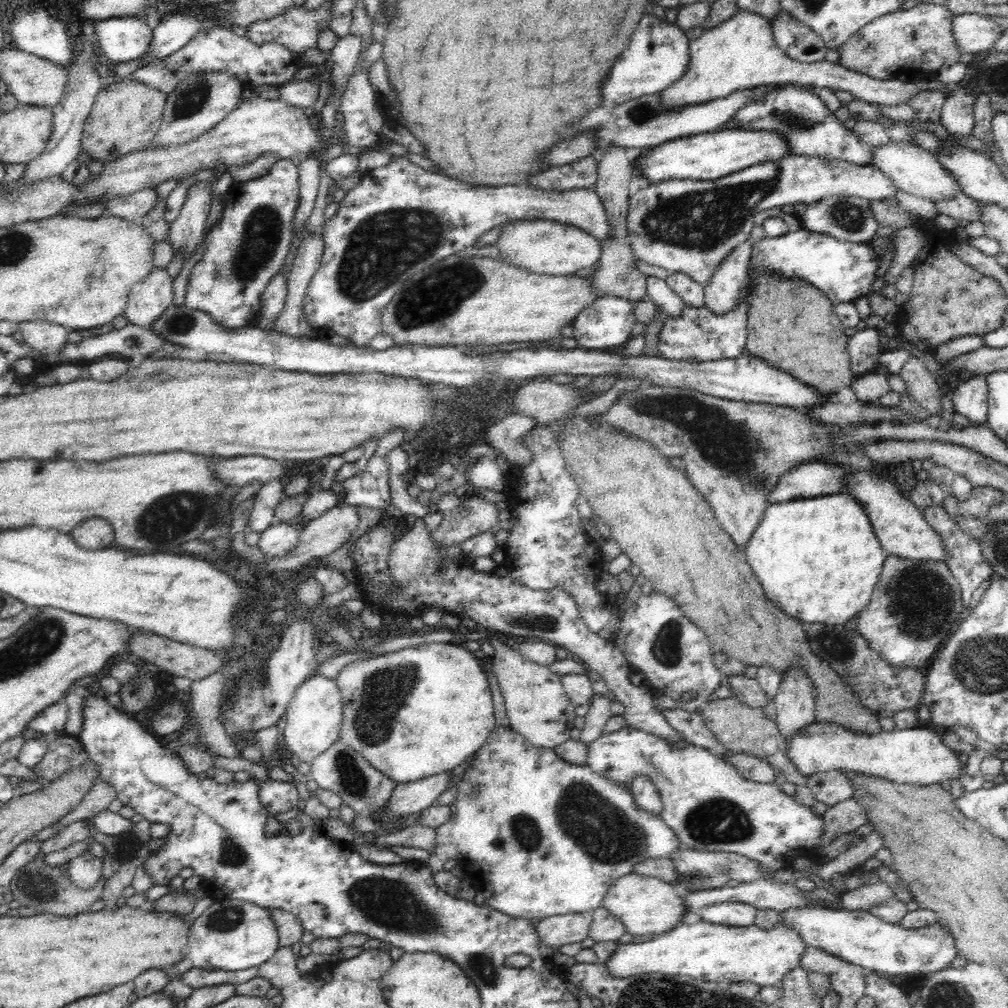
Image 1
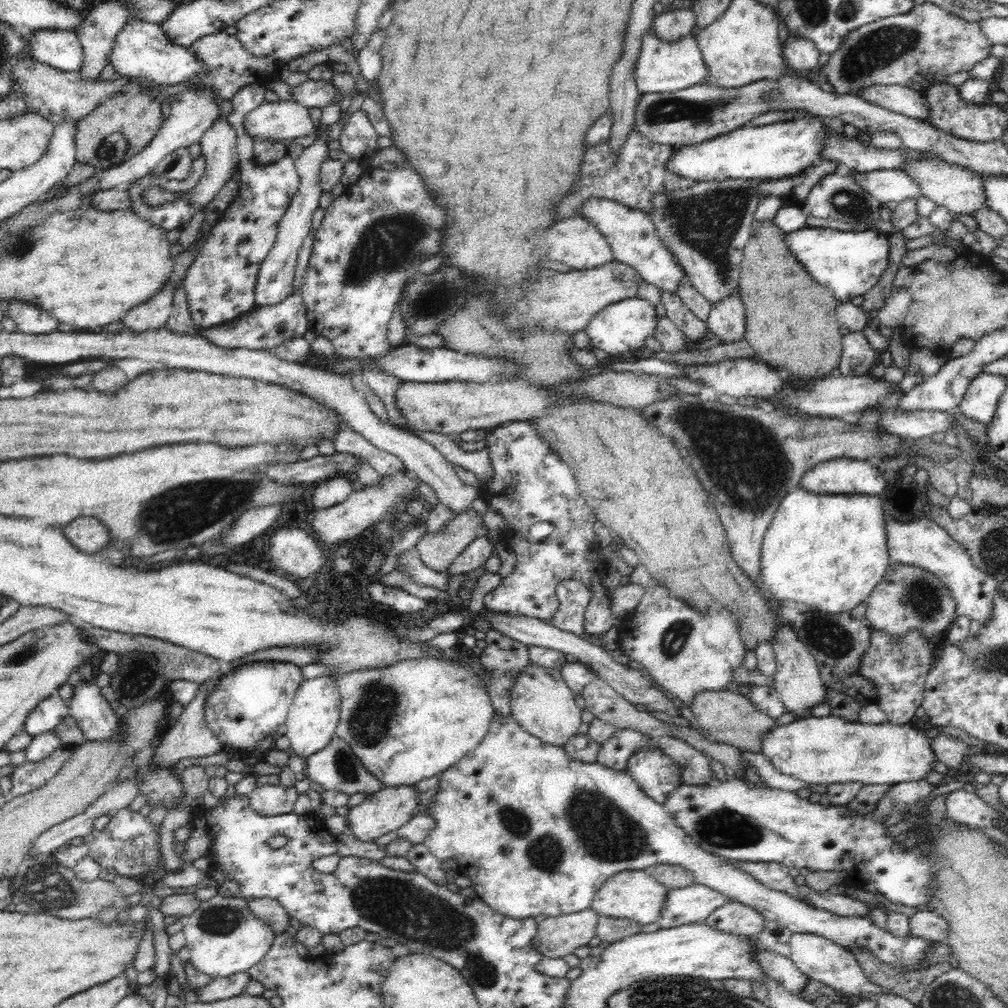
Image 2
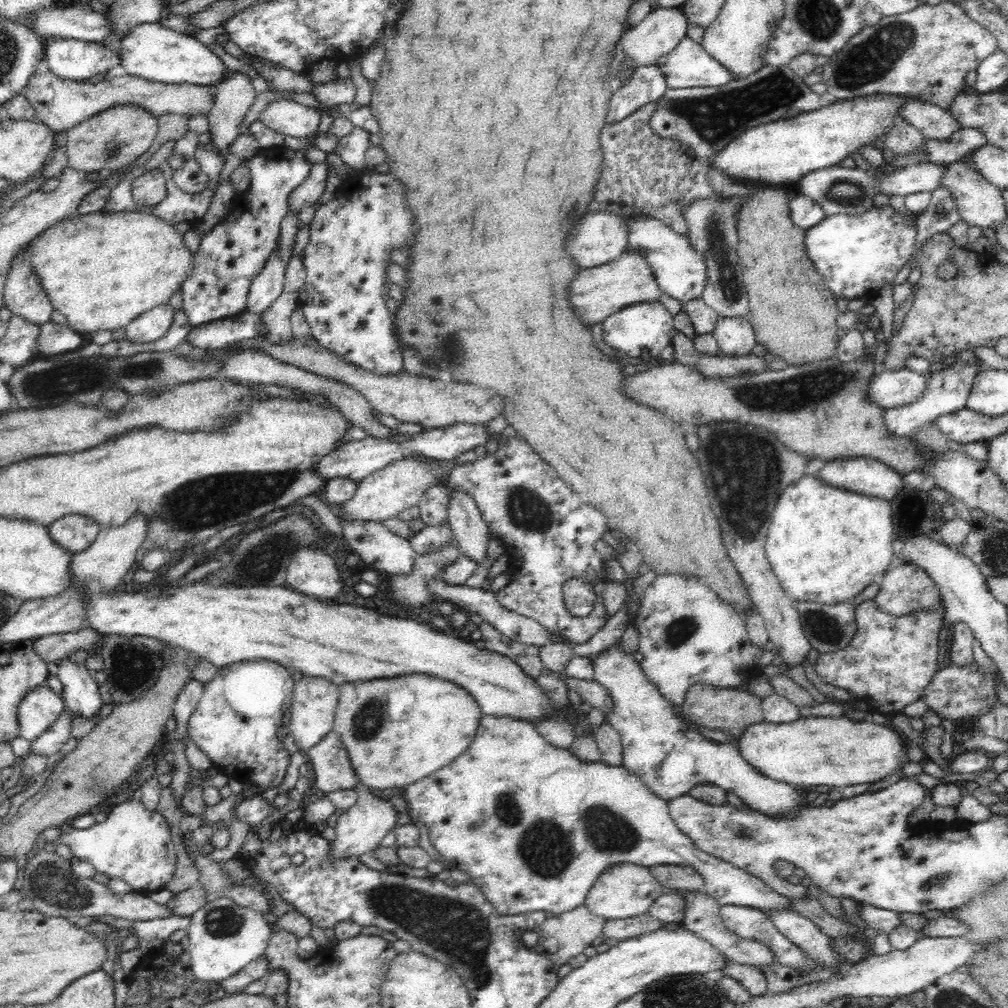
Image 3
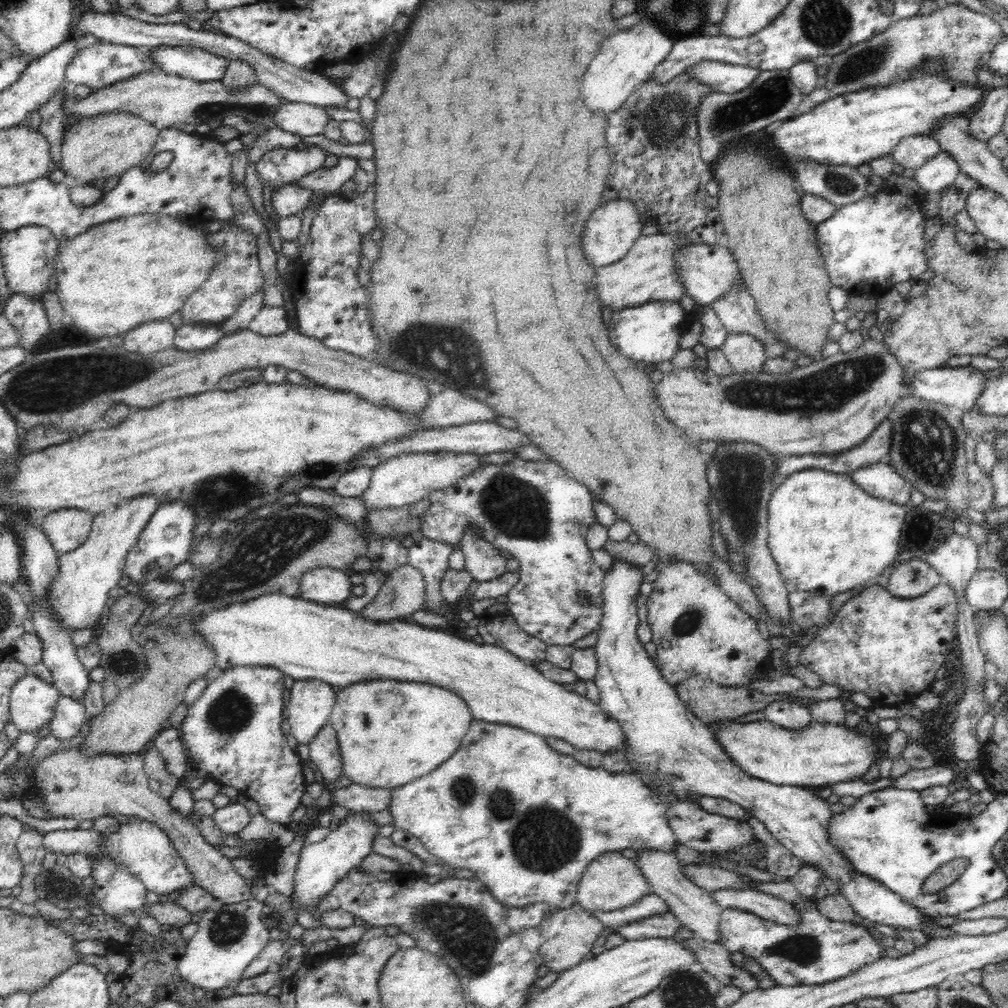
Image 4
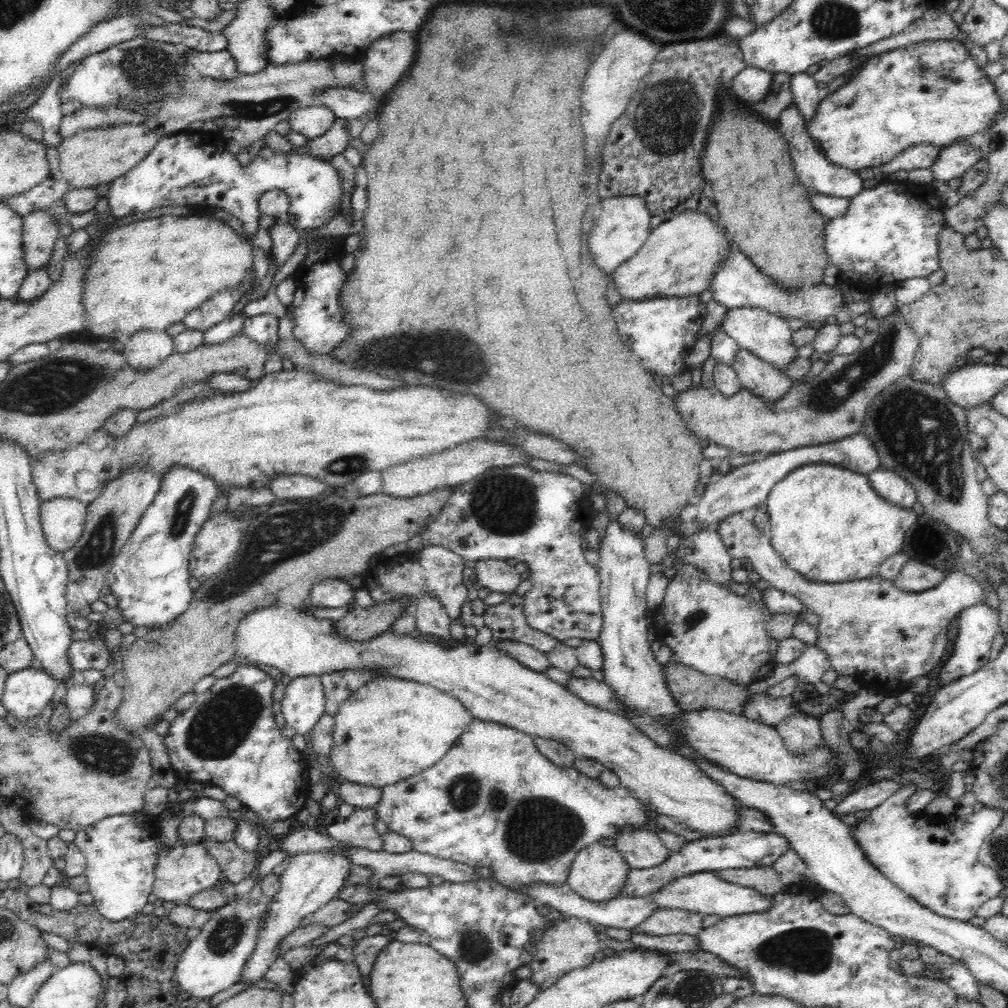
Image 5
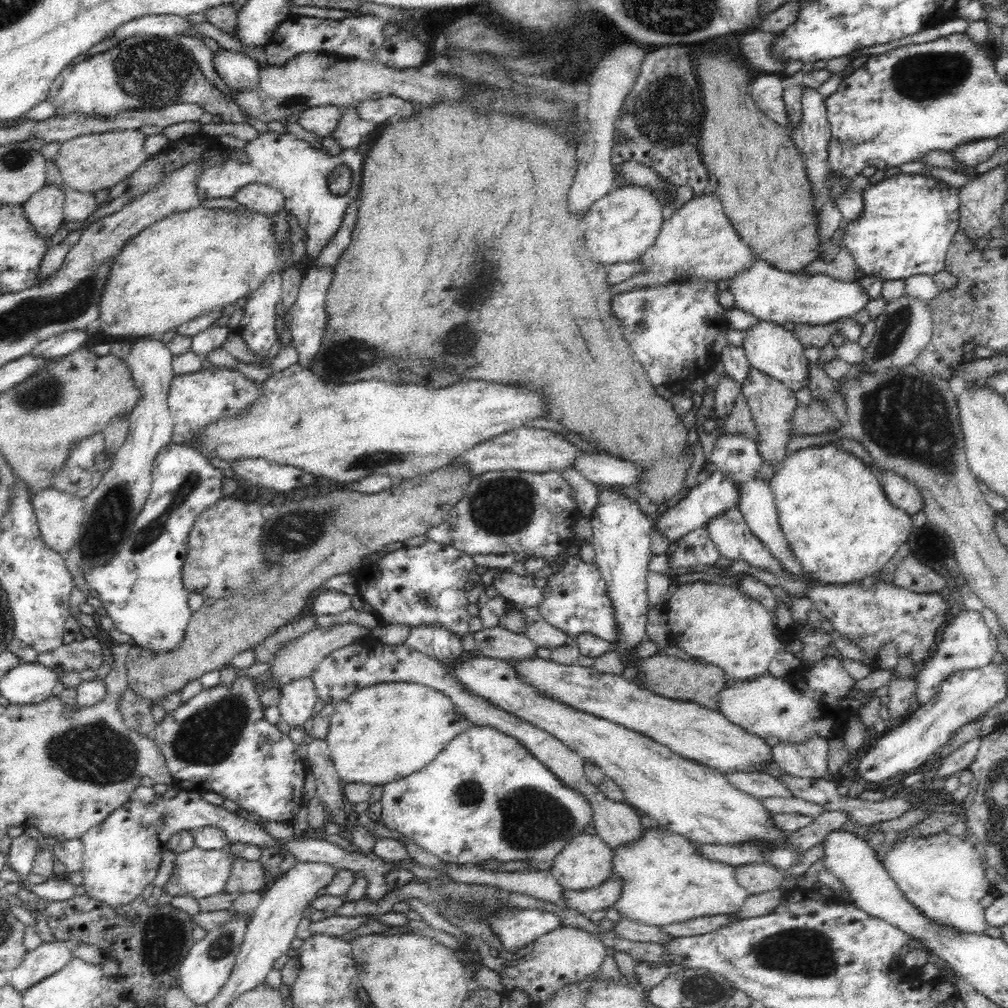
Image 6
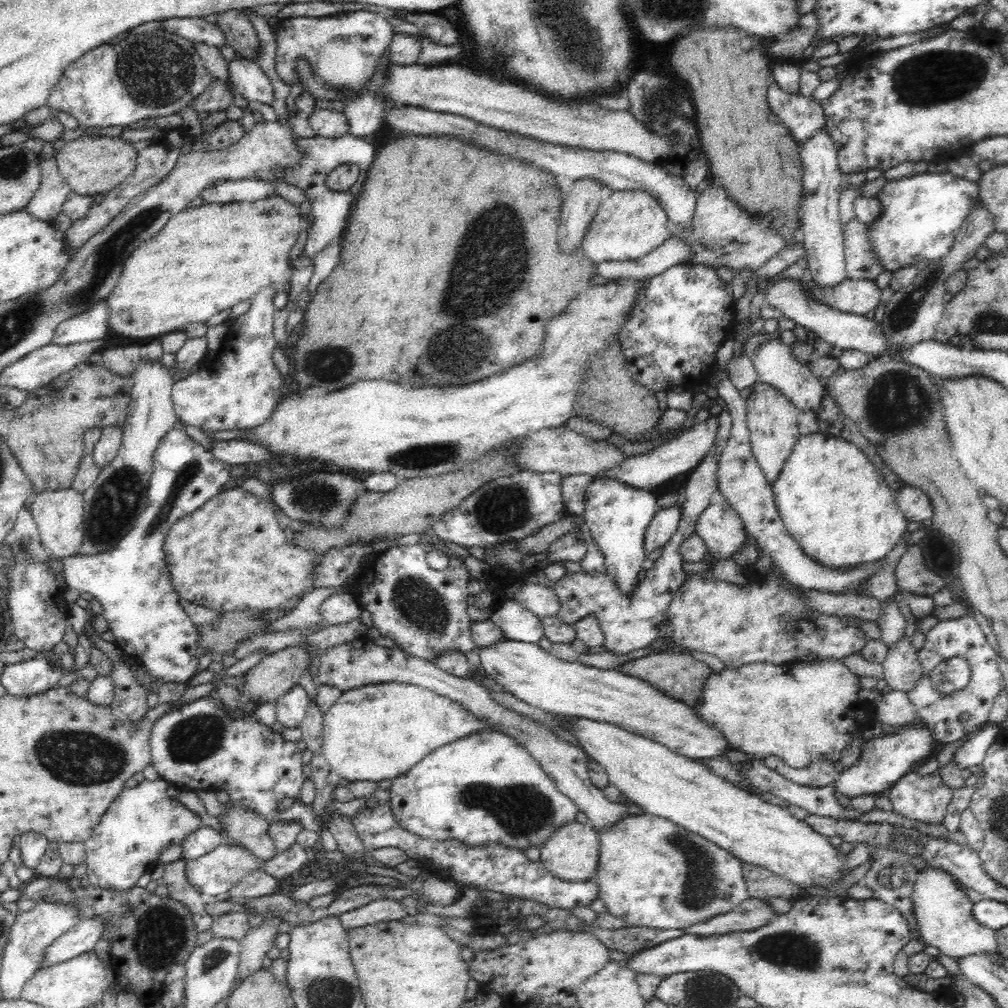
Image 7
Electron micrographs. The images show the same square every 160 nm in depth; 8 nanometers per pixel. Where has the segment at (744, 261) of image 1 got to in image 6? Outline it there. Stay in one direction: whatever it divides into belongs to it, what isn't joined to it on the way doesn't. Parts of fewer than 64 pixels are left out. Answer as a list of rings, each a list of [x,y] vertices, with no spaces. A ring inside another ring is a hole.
[[[750,368],[750,374],[744,380],[741,392],[746,397],[746,404],[755,422],[757,451],[763,458],[763,462],[778,468],[786,458],[786,446],[792,440],[792,420],[794,420],[794,410],[798,408],[796,393],[783,382],[778,382],[755,368]]]

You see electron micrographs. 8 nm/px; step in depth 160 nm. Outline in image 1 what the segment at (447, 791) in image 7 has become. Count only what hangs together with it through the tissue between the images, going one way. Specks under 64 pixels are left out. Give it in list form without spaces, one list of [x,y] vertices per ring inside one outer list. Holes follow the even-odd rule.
[[[495,726],[482,748],[476,750],[473,756],[472,764],[462,773],[460,782],[455,784],[456,800],[449,806],[452,818],[436,829],[434,850],[432,850],[426,866],[434,872],[442,870],[444,864],[452,859],[457,861],[474,860],[474,862],[468,862],[470,876],[473,876],[474,882],[478,882],[478,891],[482,892],[485,904],[502,914],[527,919],[542,919],[554,915],[594,911],[601,906],[602,899],[612,883],[616,882],[617,878],[632,873],[638,862],[642,862],[646,858],[668,858],[670,854],[674,854],[676,850],[681,848],[680,839],[676,837],[676,833],[664,823],[660,816],[652,811],[640,809],[636,805],[631,789],[622,787],[620,783],[616,783],[604,775],[596,774],[596,771],[592,771],[586,764],[575,765],[565,762],[553,749],[533,746],[531,742],[526,741],[522,733],[516,732],[511,727]],[[792,907],[779,913],[781,922],[797,930],[807,946],[820,948],[846,962],[884,975],[915,977],[949,968],[957,956],[954,937],[940,923],[905,929],[880,920],[870,911],[826,907]]]

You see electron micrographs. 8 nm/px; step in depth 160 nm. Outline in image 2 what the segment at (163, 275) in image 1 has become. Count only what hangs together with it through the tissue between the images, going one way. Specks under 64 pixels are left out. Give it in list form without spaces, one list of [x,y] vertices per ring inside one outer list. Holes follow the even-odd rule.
[[[168,282],[156,296],[134,306],[134,310],[124,316],[126,328],[132,332],[148,332],[164,327],[172,309],[172,296],[174,287]]]

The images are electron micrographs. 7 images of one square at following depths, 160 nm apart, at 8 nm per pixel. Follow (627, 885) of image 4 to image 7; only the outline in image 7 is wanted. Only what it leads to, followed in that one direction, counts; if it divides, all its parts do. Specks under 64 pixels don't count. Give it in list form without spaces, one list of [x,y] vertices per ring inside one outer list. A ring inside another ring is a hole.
[[[591,821],[585,824],[582,822],[568,822],[568,824],[562,824],[558,830],[554,830],[554,833],[550,835],[550,838],[543,844],[540,849],[540,862],[560,880],[565,880],[568,882],[584,882],[591,878],[593,872],[596,870],[597,862],[599,859],[600,841],[598,836],[598,831],[593,829]]]

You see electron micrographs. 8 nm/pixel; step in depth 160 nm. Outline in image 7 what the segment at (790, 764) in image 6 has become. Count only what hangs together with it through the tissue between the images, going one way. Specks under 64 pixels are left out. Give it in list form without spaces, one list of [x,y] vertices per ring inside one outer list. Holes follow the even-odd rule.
[[[776,756],[764,758],[763,762],[770,770],[800,786],[828,786],[840,774],[834,769],[834,762],[826,759],[816,760],[804,768],[792,768]]]

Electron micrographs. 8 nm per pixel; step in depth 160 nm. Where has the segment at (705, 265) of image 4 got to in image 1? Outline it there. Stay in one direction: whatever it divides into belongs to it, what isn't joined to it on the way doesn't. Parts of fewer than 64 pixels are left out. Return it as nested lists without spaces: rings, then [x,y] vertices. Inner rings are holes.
[[[392,155],[386,166],[362,174],[357,185],[345,194],[339,205],[338,212],[321,226],[324,252],[318,271],[306,288],[302,311],[310,327],[318,330],[326,328],[330,334],[336,334],[336,340],[357,348],[370,345],[377,336],[382,310],[390,304],[393,295],[409,277],[439,260],[460,253],[466,247],[472,247],[479,237],[495,226],[522,220],[548,220],[577,226],[601,242],[611,236],[606,207],[594,188],[556,192],[530,186],[468,186],[442,174],[426,171],[402,155]]]

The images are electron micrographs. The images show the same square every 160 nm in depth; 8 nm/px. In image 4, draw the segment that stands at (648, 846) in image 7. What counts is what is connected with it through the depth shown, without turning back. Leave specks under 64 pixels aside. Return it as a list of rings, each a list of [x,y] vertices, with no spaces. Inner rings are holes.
[[[718,889],[713,897],[722,910],[737,908],[764,920],[794,927],[801,921],[795,905],[756,889]]]

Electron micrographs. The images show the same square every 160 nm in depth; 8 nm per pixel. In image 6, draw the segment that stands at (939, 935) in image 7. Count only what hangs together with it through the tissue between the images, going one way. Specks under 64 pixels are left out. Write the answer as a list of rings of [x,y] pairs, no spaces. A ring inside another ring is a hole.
[[[968,830],[965,834],[966,837],[957,837],[946,832],[936,833],[933,836],[905,837],[885,854],[881,863],[888,874],[897,882],[908,902],[913,904],[929,920],[964,934],[987,934],[988,924],[984,914],[985,908],[981,905],[980,899],[986,896],[993,886],[984,877],[984,870],[980,859],[978,859],[981,851],[979,846]]]

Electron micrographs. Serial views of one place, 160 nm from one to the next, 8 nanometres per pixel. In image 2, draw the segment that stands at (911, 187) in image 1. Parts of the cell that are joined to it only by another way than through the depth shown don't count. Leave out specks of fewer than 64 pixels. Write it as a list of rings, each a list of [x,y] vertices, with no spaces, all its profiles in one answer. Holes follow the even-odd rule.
[[[928,158],[928,160],[910,160],[900,166],[900,171],[910,175],[920,189],[919,196],[926,196],[934,201],[937,206],[944,206],[953,215],[973,216],[981,208],[987,206],[986,193],[982,179],[975,172],[964,167],[946,162],[940,158]]]

